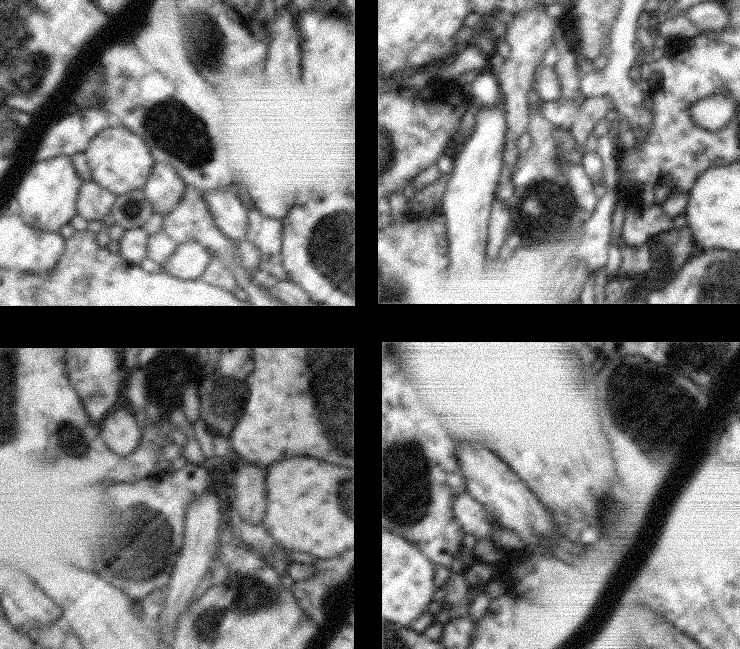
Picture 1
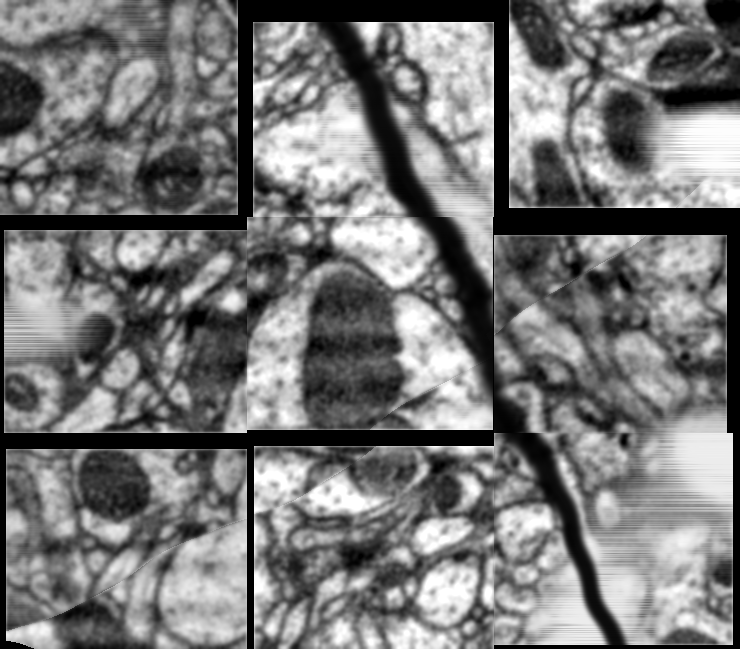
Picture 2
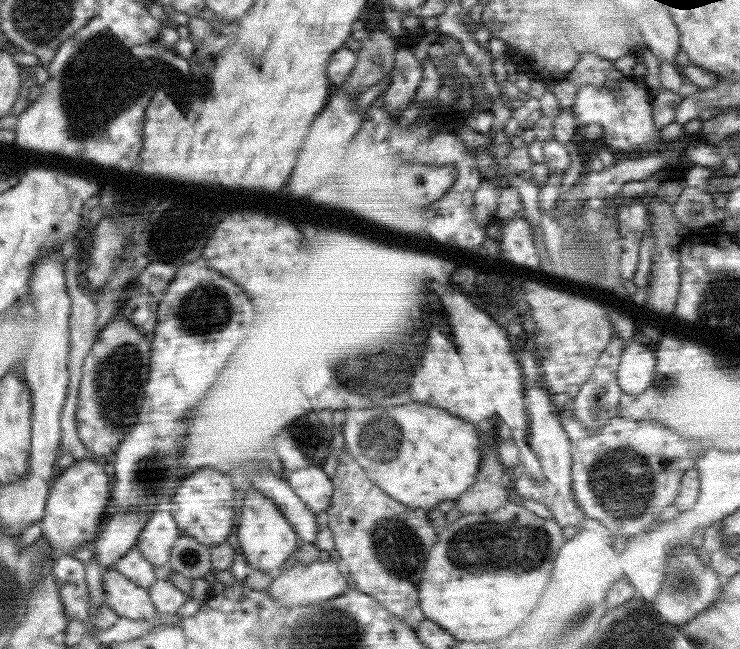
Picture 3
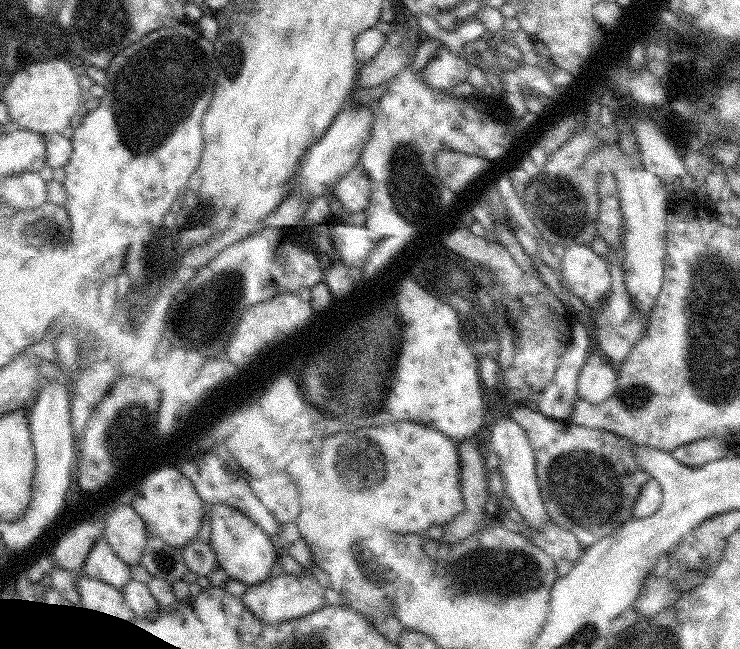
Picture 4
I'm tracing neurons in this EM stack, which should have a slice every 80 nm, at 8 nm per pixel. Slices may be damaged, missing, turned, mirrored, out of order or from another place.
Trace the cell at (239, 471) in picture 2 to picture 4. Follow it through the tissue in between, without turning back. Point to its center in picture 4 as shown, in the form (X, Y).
(470, 462)

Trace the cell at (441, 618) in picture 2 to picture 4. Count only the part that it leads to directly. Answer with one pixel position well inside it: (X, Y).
(241, 550)

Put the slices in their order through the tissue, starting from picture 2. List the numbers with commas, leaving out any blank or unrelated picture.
2, 1, 4, 3

